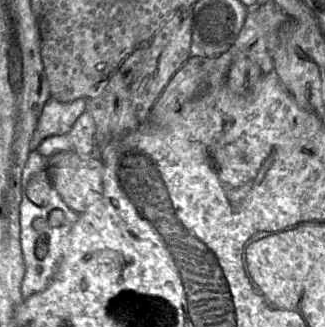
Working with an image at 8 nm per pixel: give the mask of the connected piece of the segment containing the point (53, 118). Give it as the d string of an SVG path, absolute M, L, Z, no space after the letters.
M50 98L44 105L31 138L29 149L36 151L47 137L67 135L76 119L86 111L86 99L77 99L70 103L61 103Z

